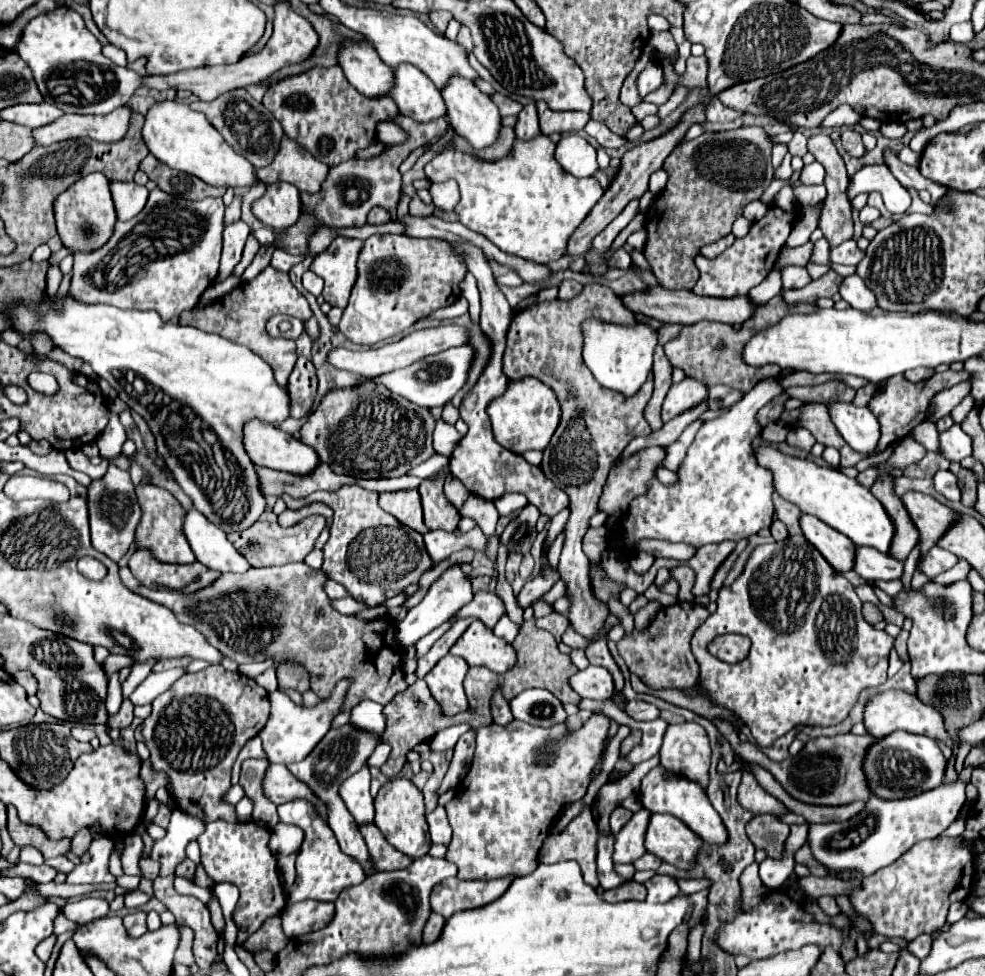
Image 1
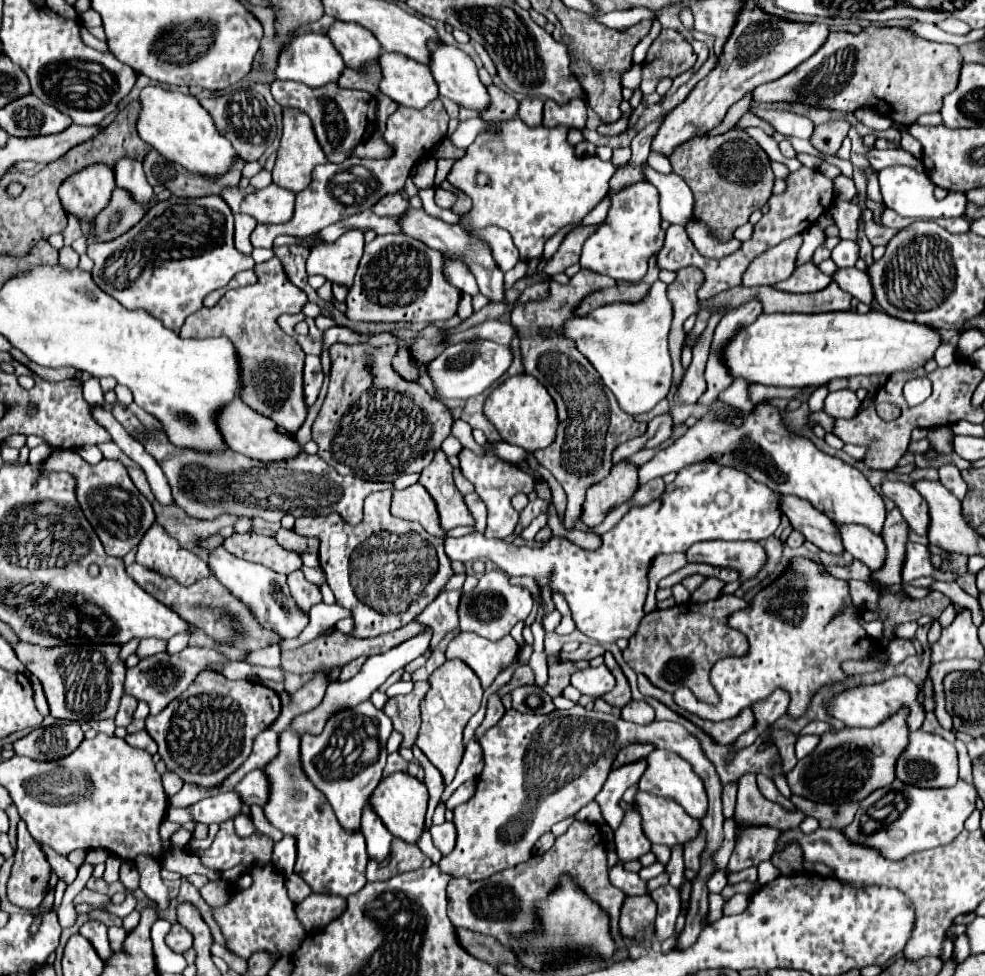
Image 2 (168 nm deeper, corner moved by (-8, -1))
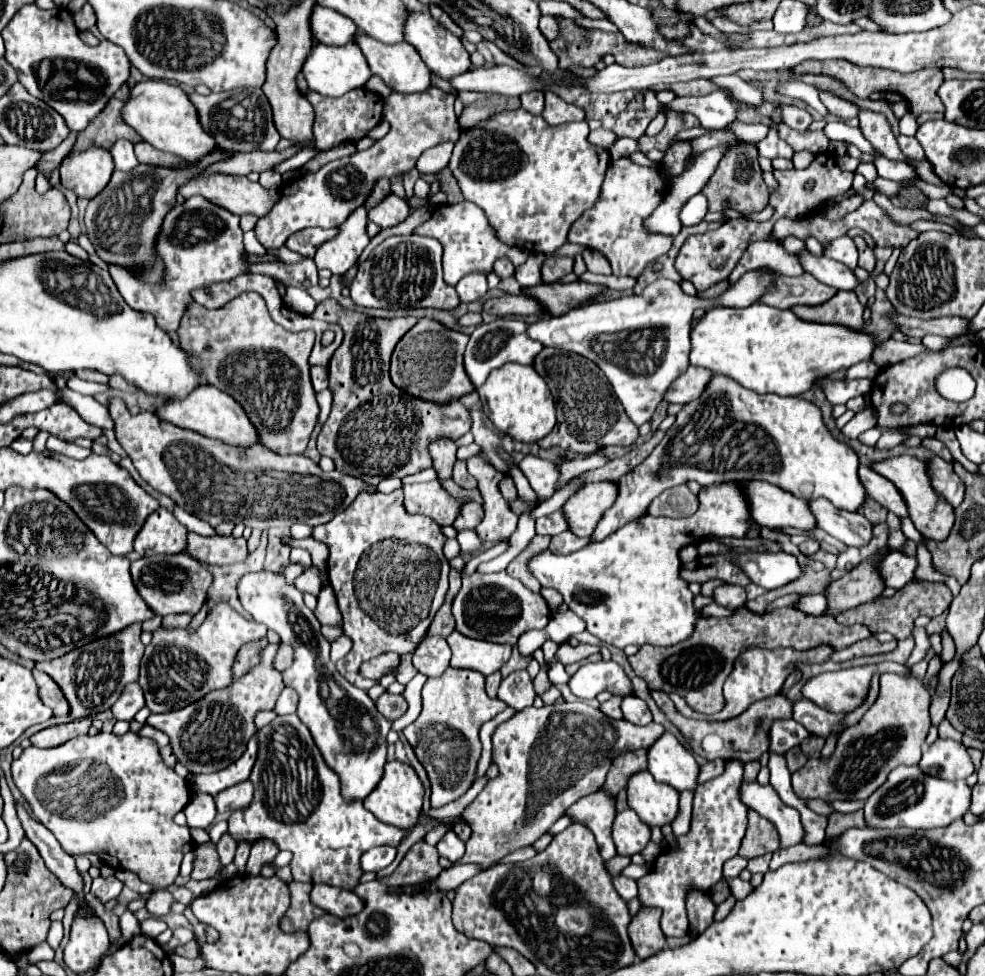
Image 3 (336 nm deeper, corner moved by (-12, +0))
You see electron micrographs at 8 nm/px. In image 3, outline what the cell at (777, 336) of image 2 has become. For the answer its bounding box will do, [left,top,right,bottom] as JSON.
[689,304,877,396]

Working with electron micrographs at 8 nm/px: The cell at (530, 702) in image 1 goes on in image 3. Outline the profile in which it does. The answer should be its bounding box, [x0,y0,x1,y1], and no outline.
[497,670,537,712]

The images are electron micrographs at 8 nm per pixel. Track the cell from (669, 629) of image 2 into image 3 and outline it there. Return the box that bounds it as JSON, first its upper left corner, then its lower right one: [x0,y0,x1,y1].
[629,608,871,714]

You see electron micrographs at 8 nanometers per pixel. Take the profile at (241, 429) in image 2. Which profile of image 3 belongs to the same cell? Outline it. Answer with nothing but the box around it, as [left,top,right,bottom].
[155,384,257,446]

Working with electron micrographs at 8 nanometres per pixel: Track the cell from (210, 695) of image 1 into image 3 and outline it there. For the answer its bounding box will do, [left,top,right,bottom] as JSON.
[147,644,285,774]

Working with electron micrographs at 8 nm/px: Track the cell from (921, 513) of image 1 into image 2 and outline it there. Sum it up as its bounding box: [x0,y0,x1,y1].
[883,481,931,535]

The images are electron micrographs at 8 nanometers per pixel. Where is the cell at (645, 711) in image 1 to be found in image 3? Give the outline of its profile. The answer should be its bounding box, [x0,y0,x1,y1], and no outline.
[621,696,651,724]

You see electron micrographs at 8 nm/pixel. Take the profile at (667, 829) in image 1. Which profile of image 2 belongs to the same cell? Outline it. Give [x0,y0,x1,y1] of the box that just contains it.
[635,791,701,845]

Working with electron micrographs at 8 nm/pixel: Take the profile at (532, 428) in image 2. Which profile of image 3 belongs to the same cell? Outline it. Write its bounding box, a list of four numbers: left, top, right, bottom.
[477,362,555,442]

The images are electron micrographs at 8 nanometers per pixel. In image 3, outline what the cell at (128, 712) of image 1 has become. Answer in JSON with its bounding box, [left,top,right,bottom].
[111,682,145,722]

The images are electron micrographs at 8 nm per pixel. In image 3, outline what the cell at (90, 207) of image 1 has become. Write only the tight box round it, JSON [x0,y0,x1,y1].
[59,146,113,198]

